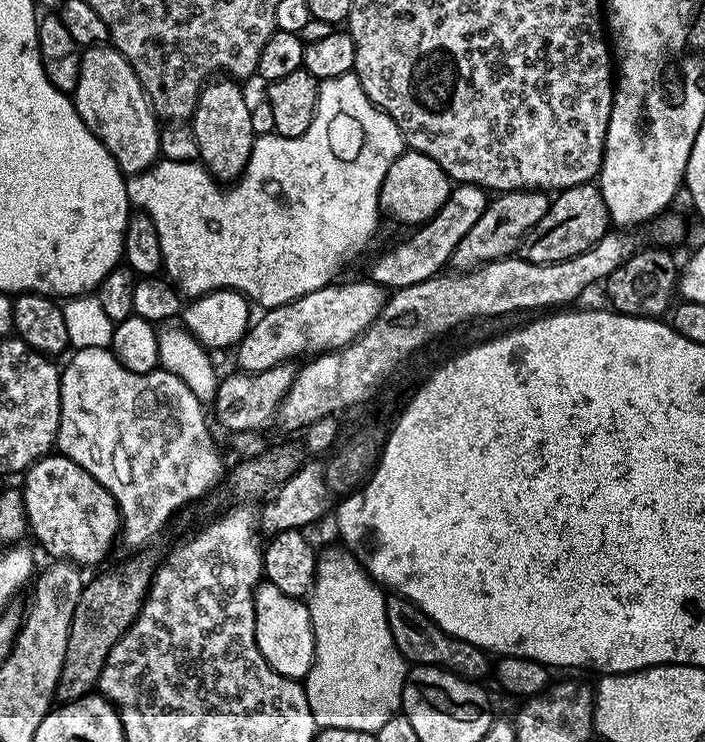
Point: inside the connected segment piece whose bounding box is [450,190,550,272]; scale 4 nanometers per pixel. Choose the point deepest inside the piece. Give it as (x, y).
(499, 233)

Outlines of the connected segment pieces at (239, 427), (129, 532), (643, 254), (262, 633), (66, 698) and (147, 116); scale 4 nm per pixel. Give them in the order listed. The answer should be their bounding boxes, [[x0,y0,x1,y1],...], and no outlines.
[[214,362,297,434],[56,348,226,546],[608,246,678,318],[254,582,314,681],[56,550,158,704],[74,46,161,172]]

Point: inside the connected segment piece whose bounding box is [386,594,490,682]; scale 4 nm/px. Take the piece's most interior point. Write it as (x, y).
(421, 641)

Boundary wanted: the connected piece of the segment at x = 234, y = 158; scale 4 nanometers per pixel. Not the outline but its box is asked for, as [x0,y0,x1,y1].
[190,78,252,182]

